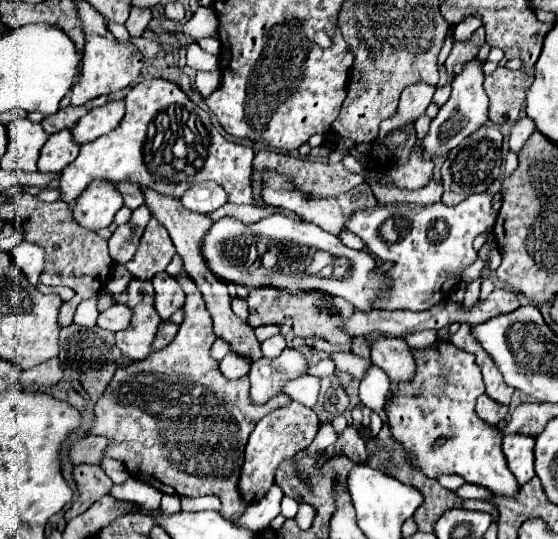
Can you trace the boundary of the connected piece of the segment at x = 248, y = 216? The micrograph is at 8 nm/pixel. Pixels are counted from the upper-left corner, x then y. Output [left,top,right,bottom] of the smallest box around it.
[208,203,303,223]

